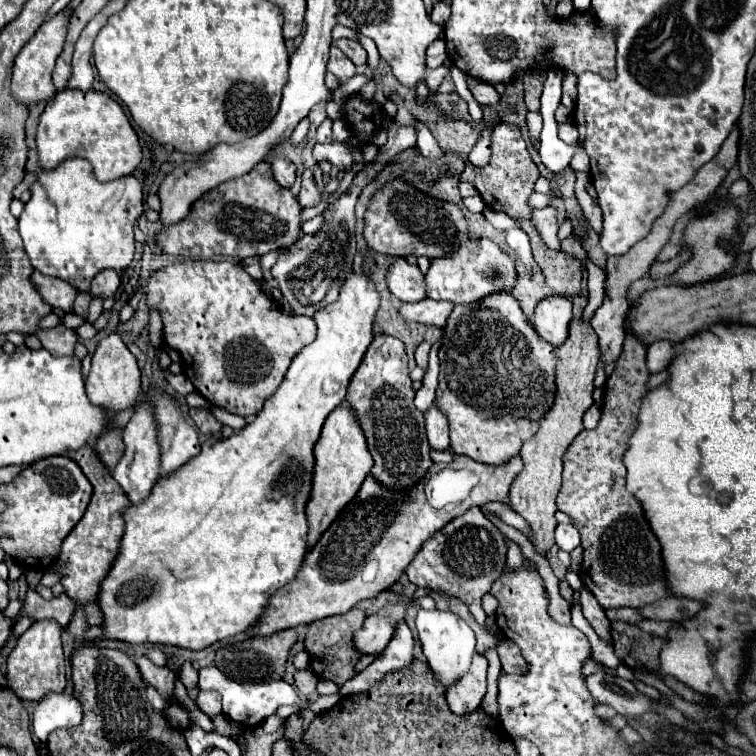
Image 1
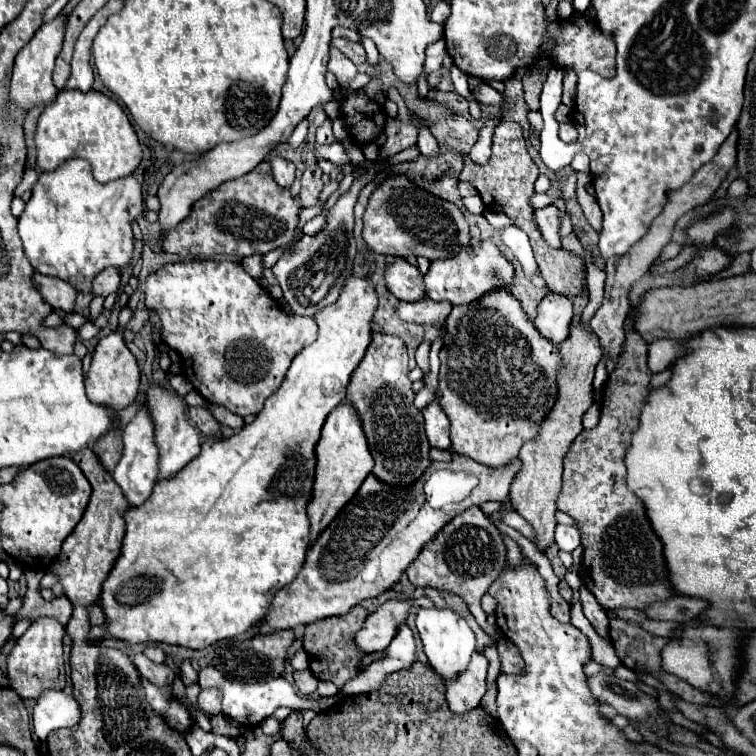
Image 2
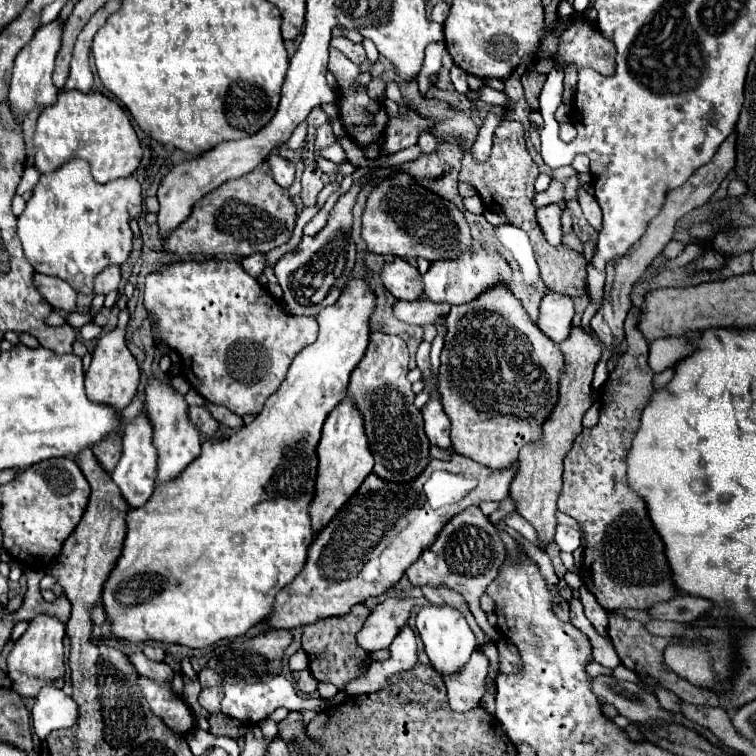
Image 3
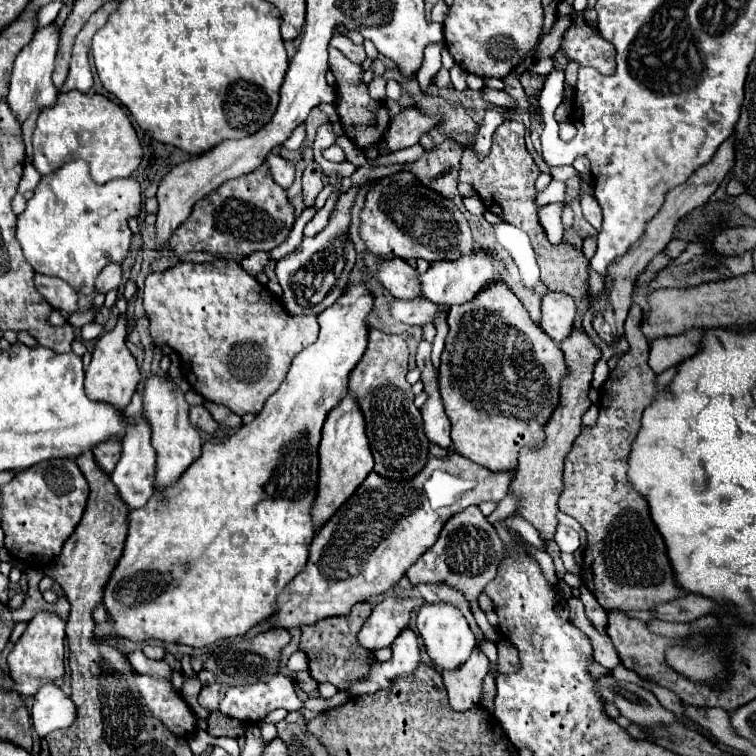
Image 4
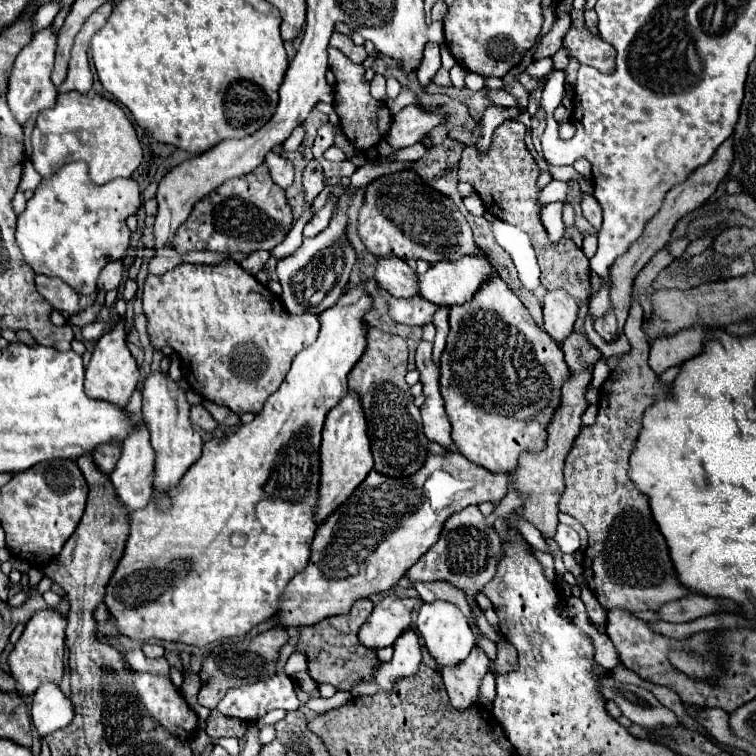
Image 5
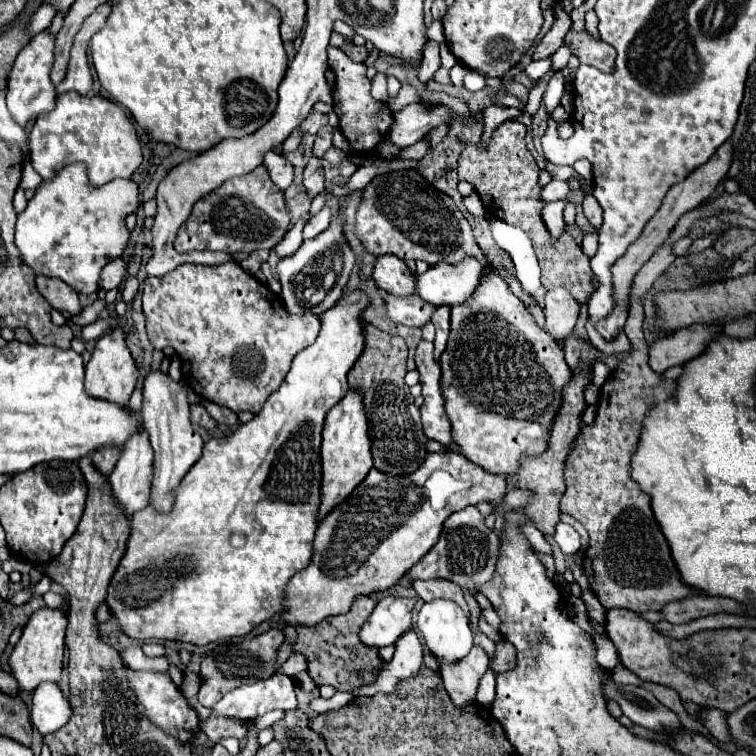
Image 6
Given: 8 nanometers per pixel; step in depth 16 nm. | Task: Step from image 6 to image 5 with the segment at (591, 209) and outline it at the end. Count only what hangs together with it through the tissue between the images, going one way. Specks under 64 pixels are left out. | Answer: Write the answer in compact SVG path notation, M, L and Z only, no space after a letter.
M584 194L584 198L582 198L582 210L584 210L586 220L594 228L602 226L602 208L600 208L600 204L596 202L596 198L592 194Z

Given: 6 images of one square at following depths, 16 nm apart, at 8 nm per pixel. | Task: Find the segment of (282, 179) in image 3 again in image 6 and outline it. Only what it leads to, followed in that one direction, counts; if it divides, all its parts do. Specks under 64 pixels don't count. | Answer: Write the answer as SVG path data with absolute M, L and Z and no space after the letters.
M268 152L264 156L264 166L272 178L272 182L280 188L280 190L286 190L290 184L292 184L292 176L294 176L294 170L292 170L292 164L288 164L288 160L278 154L278 152Z

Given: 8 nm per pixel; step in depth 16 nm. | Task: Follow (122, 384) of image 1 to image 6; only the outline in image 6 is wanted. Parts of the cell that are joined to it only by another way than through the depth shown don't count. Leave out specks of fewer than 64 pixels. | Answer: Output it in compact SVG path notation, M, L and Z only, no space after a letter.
M116 328L108 334L104 334L92 352L90 362L86 364L86 392L90 396L96 398L104 398L116 404L128 404L130 394L136 388L136 380L138 380L138 370L136 370L136 362L130 356L130 350L124 342L124 334L122 328Z

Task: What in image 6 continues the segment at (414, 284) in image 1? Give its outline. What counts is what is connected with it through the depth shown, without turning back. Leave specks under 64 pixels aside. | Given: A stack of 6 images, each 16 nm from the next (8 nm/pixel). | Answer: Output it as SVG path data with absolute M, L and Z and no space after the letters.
M392 254L376 258L372 278L374 278L376 286L380 290L388 292L388 294L394 294L394 296L414 294L416 278L410 274L408 266L400 258L396 258Z

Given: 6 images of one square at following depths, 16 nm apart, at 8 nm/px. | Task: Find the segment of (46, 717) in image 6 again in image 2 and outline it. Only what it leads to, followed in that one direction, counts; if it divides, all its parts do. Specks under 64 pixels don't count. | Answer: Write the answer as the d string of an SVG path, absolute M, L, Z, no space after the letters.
M46 688L38 696L34 712L32 712L34 734L40 740L46 740L50 732L72 726L80 718L80 706L71 695L65 694L62 690Z

